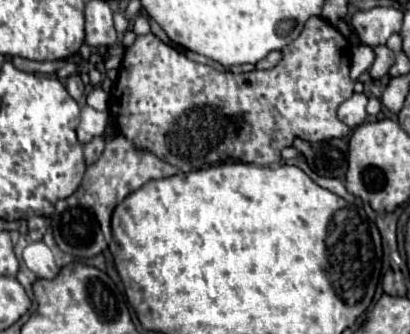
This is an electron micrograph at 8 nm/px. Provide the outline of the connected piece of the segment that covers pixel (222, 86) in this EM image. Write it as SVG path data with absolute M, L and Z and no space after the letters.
M314 16L306 22L300 36L282 50L282 58L272 70L232 74L218 72L212 66L186 58L154 34L138 36L136 42L126 48L118 70L120 76L108 102L110 116L118 124L120 134L132 140L138 148L146 148L172 166L178 166L182 172L200 170L224 160L268 166L282 160L282 148L292 146L294 138L322 142L350 134L350 128L336 116L338 106L354 94L354 82L350 78L350 48L350 42L334 26L320 16Z

